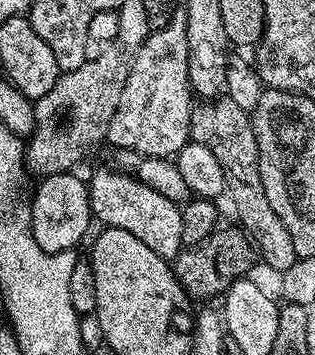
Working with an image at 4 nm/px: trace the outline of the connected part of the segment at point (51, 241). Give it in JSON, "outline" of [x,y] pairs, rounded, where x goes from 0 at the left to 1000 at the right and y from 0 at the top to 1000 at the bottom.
{"outline":[[[203,482],[184,493],[152,493],[127,515],[92,583],[92,625],[111,679],[124,679],[124,701],[187,713],[254,699],[257,670],[283,662],[289,597],[279,513],[267,501],[257,507],[244,487]]]}

